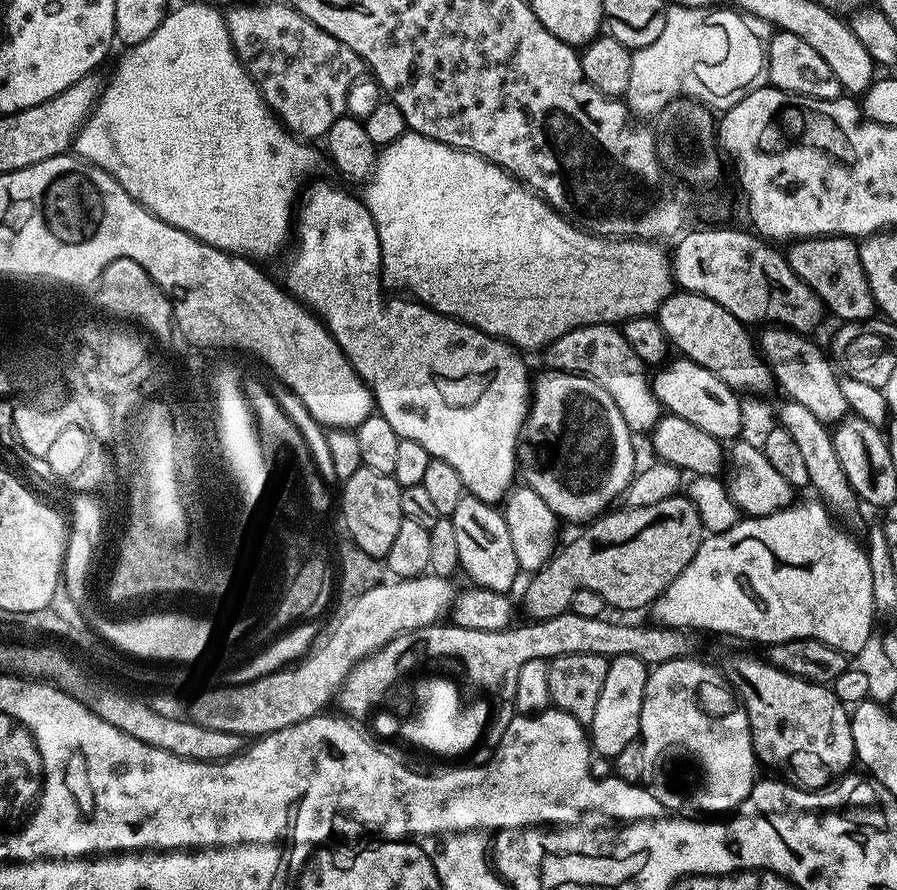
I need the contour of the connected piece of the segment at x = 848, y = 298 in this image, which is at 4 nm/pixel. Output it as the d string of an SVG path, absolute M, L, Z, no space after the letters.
M814 236L810 240L797 240L787 245L786 259L794 274L810 286L829 313L840 316L848 312L847 319L866 320L877 311L866 276L860 262L857 241L851 236Z

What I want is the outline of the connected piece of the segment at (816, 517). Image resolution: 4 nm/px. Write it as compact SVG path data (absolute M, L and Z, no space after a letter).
M819 499L793 502L787 508L781 508L779 512L769 516L750 516L741 518L730 530L705 535L704 541L698 546L698 554L690 558L690 566L666 586L663 594L650 605L651 619L657 625L666 628L683 628L685 630L697 630L701 628L704 632L721 632L724 636L737 636L740 640L753 640L756 644L767 646L786 642L794 638L814 638L818 642L826 642L826 646L834 646L834 650L842 650L849 654L855 654L862 650L868 639L874 636L872 630L872 616L874 617L874 589L870 579L870 562L867 551L852 536L847 536L834 519L833 513Z

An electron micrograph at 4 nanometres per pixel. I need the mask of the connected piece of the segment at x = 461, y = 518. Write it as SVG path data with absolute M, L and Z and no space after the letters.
M466 494L458 502L458 510L450 517L454 526L454 539L458 542L458 558L462 572L472 578L471 583L477 588L489 588L495 592L511 593L516 584L516 576L521 575L518 558L514 558L514 542L510 542L510 530L506 530L506 518L497 505L487 504L471 494Z

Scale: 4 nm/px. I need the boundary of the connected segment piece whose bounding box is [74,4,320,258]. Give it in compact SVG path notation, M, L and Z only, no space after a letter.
M184 4L181 8L173 7L165 16L162 26L146 38L146 42L131 45L128 52L116 64L116 69L107 77L104 90L99 96L92 113L84 121L80 133L76 135L74 145L75 155L81 160L89 160L94 166L106 170L115 178L122 190L130 194L132 200L139 202L146 210L150 210L162 222L206 242L210 246L220 248L245 258L260 258L256 256L272 256L288 240L294 228L294 209L298 204L296 191L305 187L308 175L320 164L320 156L315 152L311 143L305 142L292 135L276 115L268 109L268 104L262 98L260 88L252 80L252 75L245 70L244 63L238 58L234 46L230 42L228 21L223 11L211 8L208 4Z

